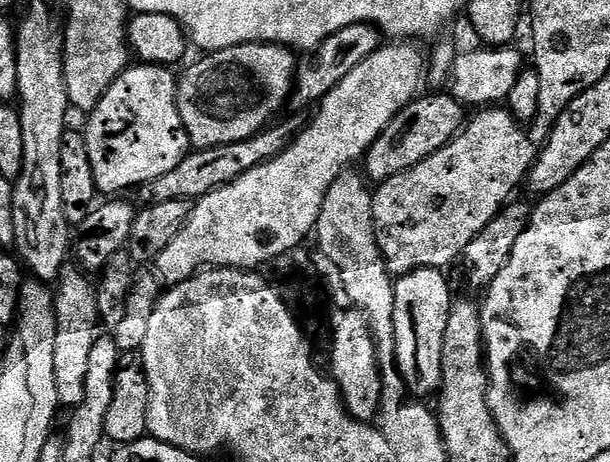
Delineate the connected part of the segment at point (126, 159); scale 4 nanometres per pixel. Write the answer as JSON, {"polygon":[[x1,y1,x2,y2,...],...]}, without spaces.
{"polygon":[[131,64,123,74,113,80,113,84,101,96,97,108,90,111,85,129,87,147,89,148,89,164,93,164,93,180,95,189,103,196,119,196,122,190,135,186,138,182,150,184,156,182,161,176,173,172,177,164,187,157,189,143,187,133,181,120,181,112,177,104,176,75,165,66,152,66,150,64]]}

